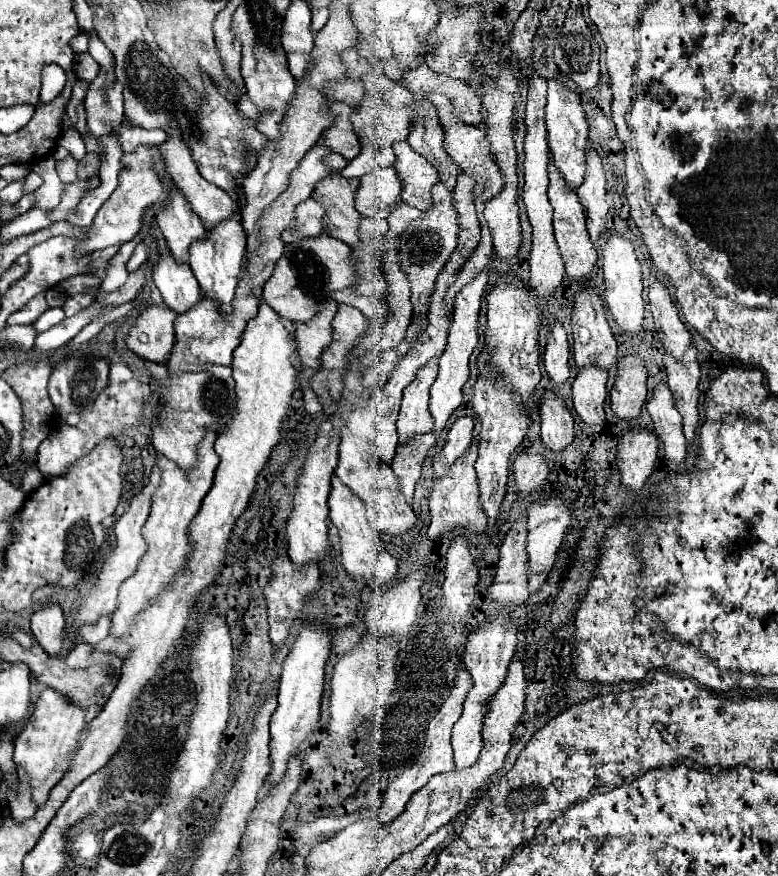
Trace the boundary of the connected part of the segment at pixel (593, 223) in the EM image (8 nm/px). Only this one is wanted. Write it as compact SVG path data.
M590 150L586 178L576 194L586 212L590 238L602 238L608 232L610 206L606 204L606 178L602 178L602 160L594 150Z

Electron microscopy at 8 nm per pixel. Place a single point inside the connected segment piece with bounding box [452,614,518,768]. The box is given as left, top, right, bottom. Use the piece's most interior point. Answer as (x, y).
(489, 651)

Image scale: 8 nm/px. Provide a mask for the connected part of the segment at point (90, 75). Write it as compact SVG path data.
M88 52L76 54L76 64L74 66L76 66L78 78L82 78L86 82L92 82L96 78L96 74L98 74L98 64L96 64L96 60Z

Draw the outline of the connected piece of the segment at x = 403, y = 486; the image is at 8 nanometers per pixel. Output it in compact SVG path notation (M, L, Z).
M432 432L424 434L422 438L414 438L414 442L406 442L406 446L398 446L396 458L392 460L392 470L400 480L400 490L408 504L412 504L414 486L422 474L424 462L436 448L436 438Z

